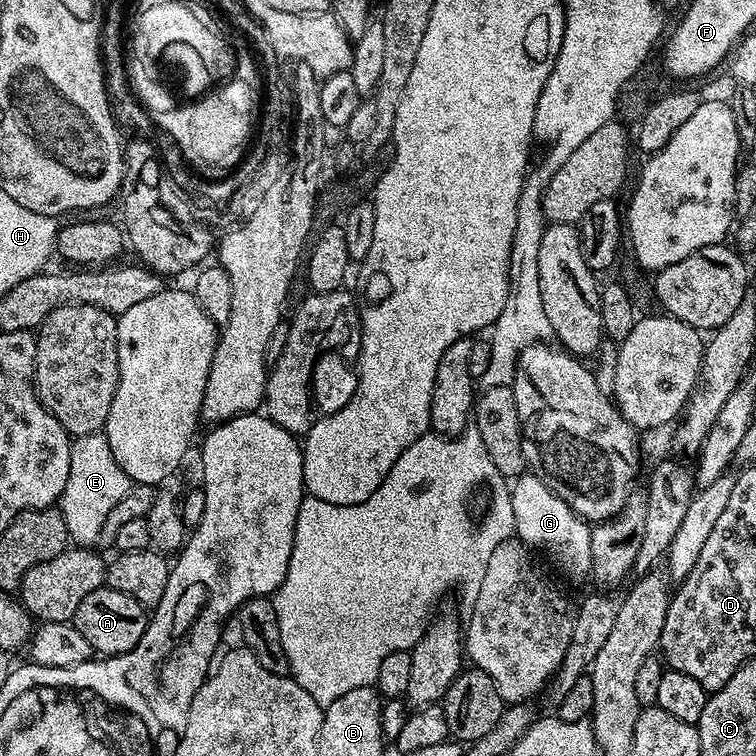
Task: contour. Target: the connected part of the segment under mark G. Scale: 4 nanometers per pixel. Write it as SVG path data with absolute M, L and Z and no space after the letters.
M535 474L517 476L511 481L510 491L514 506L515 535L523 543L533 549L541 548L556 559L556 564L568 576L592 575L590 562L590 534L592 528L589 521L583 520L554 490L546 486L546 482Z

